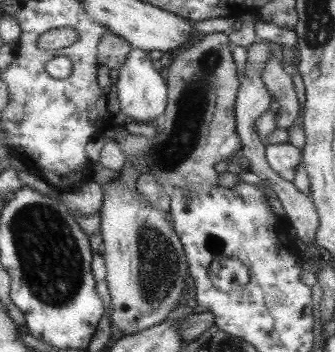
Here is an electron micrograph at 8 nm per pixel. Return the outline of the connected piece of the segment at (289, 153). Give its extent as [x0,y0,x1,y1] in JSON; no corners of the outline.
[265,143,301,182]

